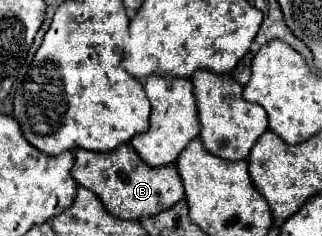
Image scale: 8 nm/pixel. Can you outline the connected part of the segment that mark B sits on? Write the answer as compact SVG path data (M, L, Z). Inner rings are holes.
M129 143L119 145L119 149L107 153L75 149L75 165L71 173L79 185L97 193L97 197L103 201L105 209L111 215L119 215L121 219L139 219L143 215L155 215L181 201L185 191L183 179L175 163L167 167L151 167L141 161L137 151Z

